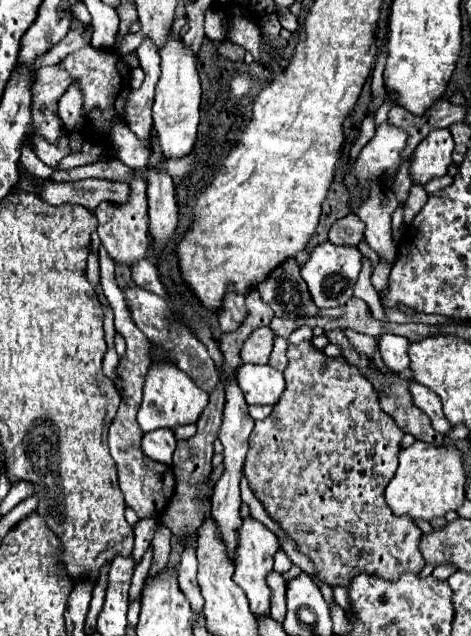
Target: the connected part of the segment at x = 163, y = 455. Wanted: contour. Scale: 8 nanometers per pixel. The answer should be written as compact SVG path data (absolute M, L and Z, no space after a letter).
M160 428L144 434L142 450L148 458L162 462L166 466L172 464L172 454L176 450L176 436L170 428Z

